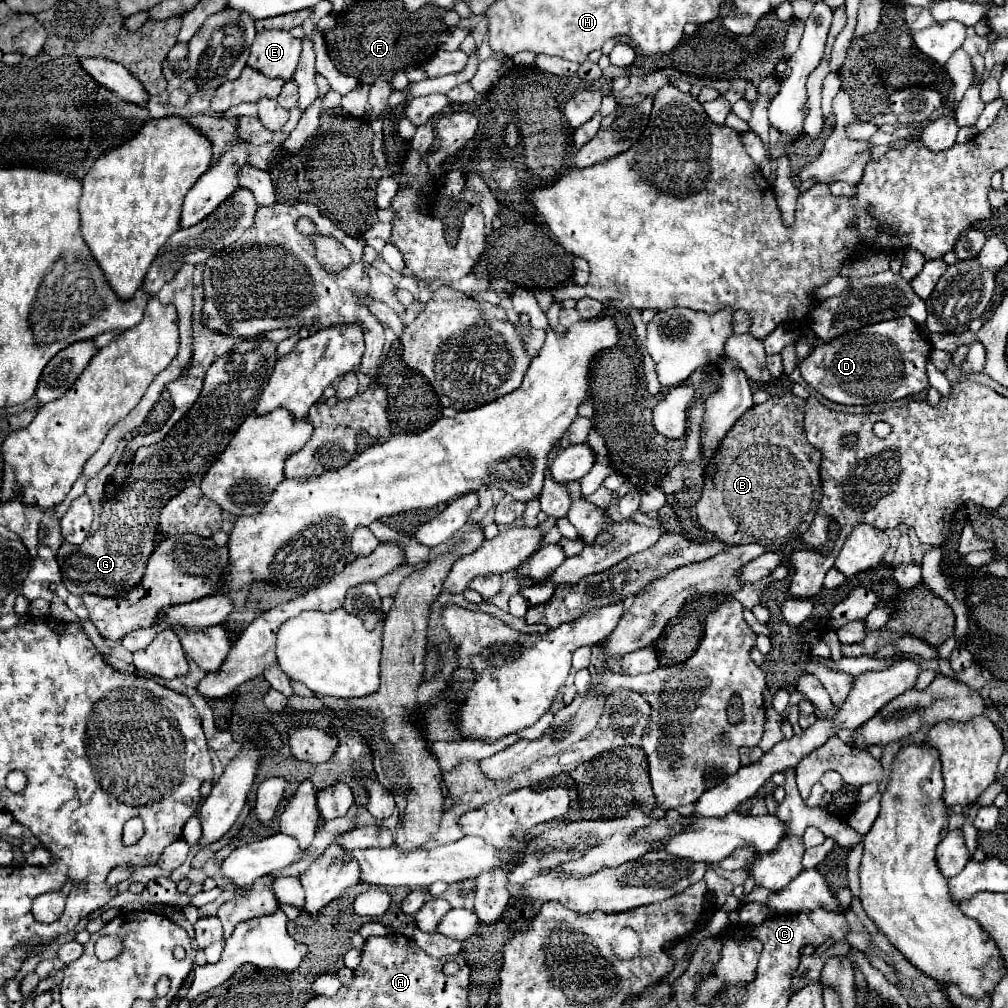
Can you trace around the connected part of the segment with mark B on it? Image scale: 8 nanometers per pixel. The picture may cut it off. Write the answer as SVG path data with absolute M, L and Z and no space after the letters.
M793 394L773 396L749 408L705 470L697 518L703 528L727 544L757 542L771 552L803 536L821 500L819 464L823 454L805 440L805 400Z

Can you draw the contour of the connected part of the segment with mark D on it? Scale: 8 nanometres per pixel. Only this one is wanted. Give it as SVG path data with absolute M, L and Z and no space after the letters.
M895 318L865 326L817 348L799 364L803 380L831 402L871 406L907 398L927 390L927 362L933 346L911 318Z

